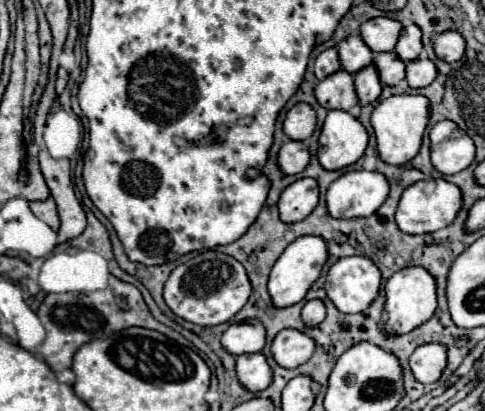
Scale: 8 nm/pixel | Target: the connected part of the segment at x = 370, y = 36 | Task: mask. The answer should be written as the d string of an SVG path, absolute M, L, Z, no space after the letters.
M374 17L360 25L360 37L374 53L394 51L400 31L402 31L402 25L388 17Z

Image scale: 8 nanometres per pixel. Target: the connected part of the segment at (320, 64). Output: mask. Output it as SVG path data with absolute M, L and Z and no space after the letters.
M326 49L322 51L318 57L316 57L316 63L314 63L314 75L316 79L324 79L336 71L340 71L342 65L340 65L340 59L338 59L338 51L336 49Z

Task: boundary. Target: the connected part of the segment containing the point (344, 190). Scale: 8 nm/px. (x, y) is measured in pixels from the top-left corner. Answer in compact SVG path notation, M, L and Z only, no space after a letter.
M348 171L330 183L326 207L330 217L370 217L388 197L388 181L378 171Z

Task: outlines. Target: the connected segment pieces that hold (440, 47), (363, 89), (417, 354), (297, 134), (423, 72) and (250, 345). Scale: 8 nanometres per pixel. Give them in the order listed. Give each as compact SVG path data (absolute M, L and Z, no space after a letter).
M444 31L444 33L440 33L440 35L434 37L432 43L434 43L436 57L446 61L446 63L454 63L454 61L464 57L466 45L464 45L462 35L456 33L456 31Z
M370 65L370 67L364 67L362 71L358 71L354 75L354 87L356 87L356 97L358 97L360 107L376 101L382 93L382 83L380 83L376 67Z
M440 343L420 345L410 355L410 371L420 383L434 383L446 369L446 347Z
M296 103L284 119L284 133L294 141L306 141L316 129L316 113L308 103Z
M418 57L418 59L406 63L406 81L408 81L408 87L412 87L412 89L428 87L436 79L436 75L438 75L438 71L436 71L434 63L426 57Z
M260 321L234 323L222 335L222 347L230 355L260 353L264 343L266 343L266 331Z

